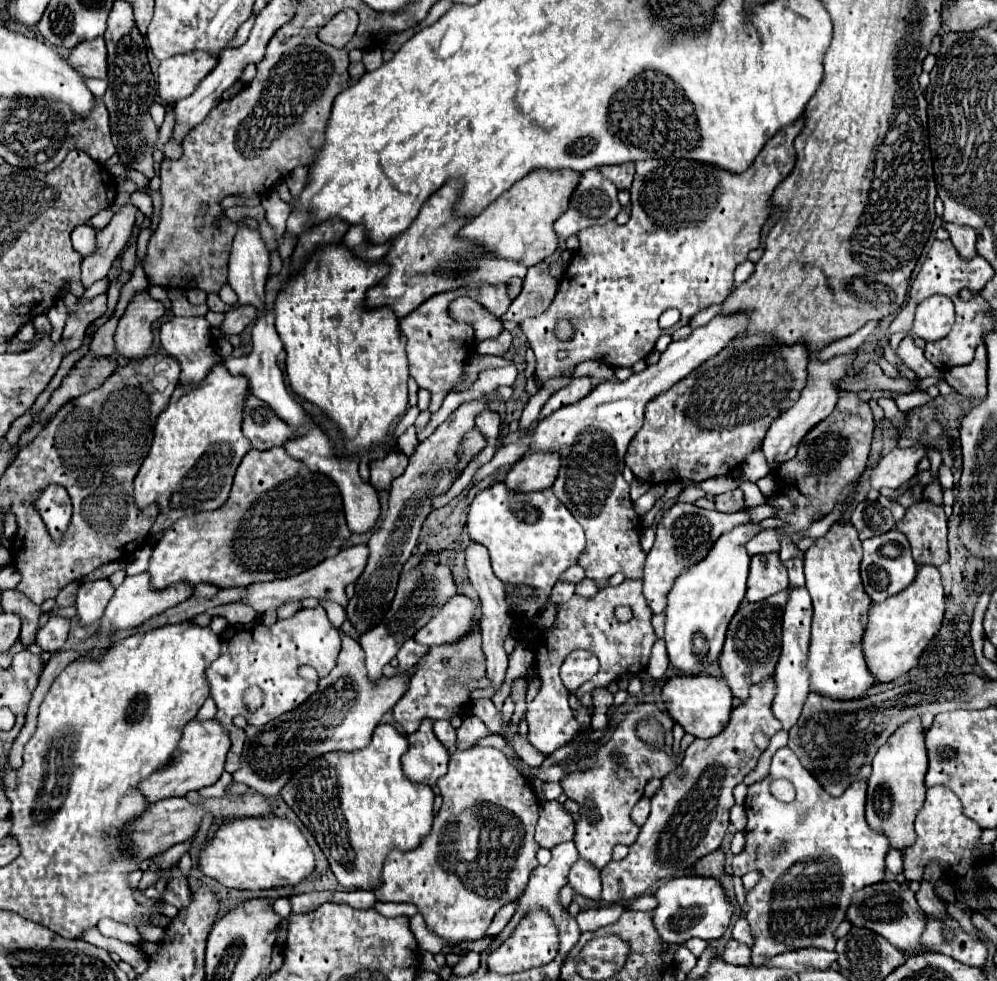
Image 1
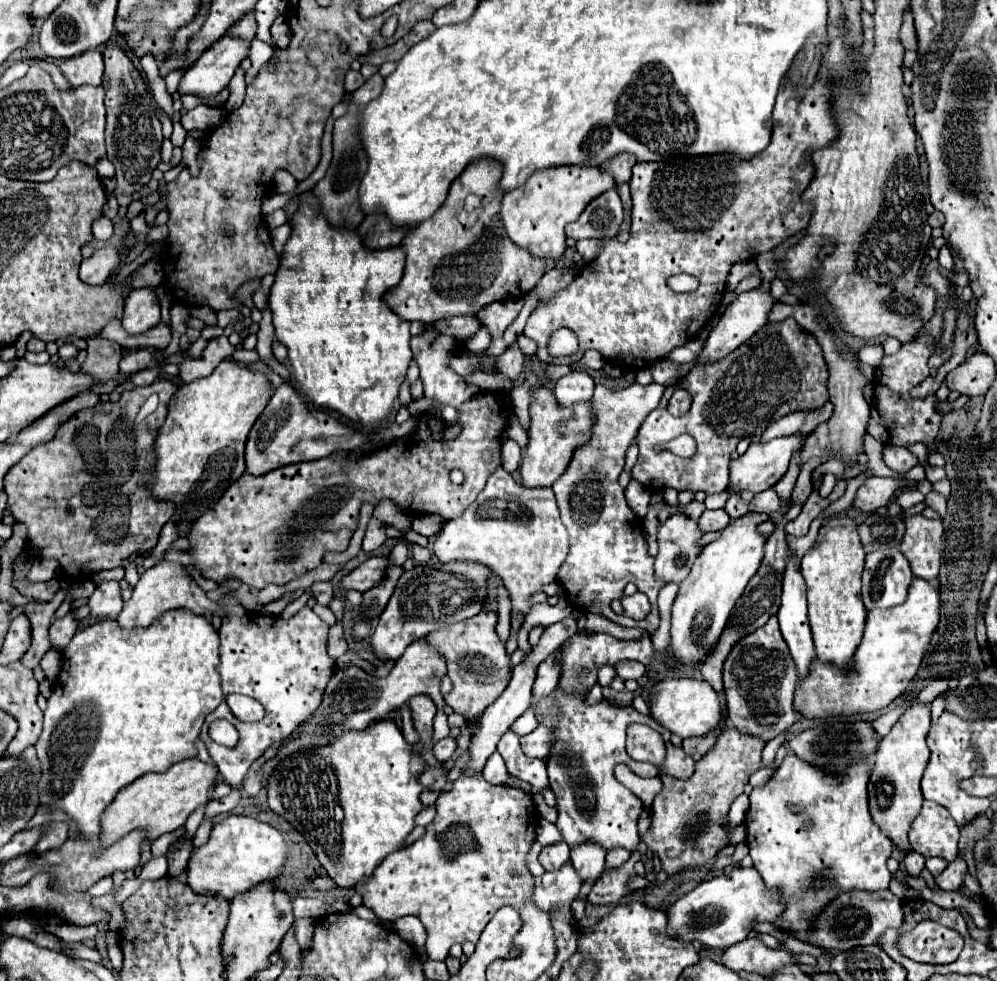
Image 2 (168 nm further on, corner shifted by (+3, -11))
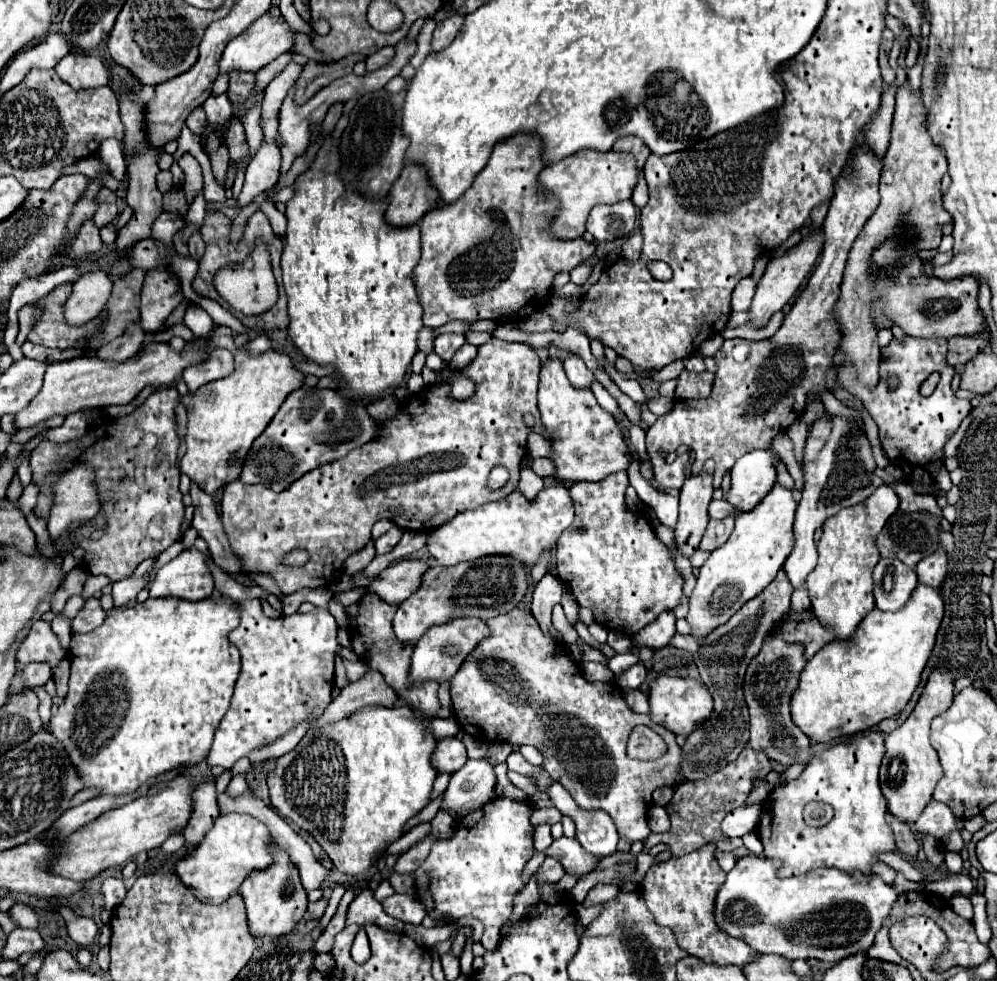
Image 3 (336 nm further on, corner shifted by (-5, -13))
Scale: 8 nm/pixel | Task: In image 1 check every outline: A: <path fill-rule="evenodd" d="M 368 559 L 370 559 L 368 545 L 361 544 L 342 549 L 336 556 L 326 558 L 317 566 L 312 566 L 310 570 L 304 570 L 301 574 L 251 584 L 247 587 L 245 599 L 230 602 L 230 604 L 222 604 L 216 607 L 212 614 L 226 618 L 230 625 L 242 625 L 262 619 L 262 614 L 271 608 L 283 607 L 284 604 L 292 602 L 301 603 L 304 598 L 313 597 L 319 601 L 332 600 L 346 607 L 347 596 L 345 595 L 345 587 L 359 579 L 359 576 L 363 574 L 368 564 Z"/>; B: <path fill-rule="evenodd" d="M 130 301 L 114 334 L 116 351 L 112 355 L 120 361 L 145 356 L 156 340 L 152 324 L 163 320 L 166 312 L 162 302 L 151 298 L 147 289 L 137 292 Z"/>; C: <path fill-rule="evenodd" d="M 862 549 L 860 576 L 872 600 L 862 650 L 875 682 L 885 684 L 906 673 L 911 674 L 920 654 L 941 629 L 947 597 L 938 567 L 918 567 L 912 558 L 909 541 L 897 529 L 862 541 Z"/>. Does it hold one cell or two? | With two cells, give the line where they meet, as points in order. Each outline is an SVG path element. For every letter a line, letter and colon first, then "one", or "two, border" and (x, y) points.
A: two, border (239, 601), (248, 603), (261, 615)
B: one
C: two, border (918, 567), (913, 579), (905, 589), (890, 595), (882, 601), (872, 603)

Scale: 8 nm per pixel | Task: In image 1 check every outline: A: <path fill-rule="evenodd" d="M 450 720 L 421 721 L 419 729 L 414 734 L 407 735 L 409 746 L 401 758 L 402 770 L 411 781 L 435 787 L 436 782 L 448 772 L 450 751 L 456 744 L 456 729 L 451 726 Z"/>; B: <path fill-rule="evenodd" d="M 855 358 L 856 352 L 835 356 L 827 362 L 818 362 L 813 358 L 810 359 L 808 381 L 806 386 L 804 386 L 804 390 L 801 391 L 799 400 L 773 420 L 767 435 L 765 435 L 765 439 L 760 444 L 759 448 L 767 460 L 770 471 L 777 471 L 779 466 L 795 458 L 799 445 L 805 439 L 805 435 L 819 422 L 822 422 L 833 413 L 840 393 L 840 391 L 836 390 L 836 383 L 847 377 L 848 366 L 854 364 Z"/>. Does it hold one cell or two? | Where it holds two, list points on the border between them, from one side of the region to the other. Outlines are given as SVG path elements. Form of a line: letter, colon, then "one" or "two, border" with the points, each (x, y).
A: two, border (434, 721), (432, 725), (434, 736), (450, 750)
B: one

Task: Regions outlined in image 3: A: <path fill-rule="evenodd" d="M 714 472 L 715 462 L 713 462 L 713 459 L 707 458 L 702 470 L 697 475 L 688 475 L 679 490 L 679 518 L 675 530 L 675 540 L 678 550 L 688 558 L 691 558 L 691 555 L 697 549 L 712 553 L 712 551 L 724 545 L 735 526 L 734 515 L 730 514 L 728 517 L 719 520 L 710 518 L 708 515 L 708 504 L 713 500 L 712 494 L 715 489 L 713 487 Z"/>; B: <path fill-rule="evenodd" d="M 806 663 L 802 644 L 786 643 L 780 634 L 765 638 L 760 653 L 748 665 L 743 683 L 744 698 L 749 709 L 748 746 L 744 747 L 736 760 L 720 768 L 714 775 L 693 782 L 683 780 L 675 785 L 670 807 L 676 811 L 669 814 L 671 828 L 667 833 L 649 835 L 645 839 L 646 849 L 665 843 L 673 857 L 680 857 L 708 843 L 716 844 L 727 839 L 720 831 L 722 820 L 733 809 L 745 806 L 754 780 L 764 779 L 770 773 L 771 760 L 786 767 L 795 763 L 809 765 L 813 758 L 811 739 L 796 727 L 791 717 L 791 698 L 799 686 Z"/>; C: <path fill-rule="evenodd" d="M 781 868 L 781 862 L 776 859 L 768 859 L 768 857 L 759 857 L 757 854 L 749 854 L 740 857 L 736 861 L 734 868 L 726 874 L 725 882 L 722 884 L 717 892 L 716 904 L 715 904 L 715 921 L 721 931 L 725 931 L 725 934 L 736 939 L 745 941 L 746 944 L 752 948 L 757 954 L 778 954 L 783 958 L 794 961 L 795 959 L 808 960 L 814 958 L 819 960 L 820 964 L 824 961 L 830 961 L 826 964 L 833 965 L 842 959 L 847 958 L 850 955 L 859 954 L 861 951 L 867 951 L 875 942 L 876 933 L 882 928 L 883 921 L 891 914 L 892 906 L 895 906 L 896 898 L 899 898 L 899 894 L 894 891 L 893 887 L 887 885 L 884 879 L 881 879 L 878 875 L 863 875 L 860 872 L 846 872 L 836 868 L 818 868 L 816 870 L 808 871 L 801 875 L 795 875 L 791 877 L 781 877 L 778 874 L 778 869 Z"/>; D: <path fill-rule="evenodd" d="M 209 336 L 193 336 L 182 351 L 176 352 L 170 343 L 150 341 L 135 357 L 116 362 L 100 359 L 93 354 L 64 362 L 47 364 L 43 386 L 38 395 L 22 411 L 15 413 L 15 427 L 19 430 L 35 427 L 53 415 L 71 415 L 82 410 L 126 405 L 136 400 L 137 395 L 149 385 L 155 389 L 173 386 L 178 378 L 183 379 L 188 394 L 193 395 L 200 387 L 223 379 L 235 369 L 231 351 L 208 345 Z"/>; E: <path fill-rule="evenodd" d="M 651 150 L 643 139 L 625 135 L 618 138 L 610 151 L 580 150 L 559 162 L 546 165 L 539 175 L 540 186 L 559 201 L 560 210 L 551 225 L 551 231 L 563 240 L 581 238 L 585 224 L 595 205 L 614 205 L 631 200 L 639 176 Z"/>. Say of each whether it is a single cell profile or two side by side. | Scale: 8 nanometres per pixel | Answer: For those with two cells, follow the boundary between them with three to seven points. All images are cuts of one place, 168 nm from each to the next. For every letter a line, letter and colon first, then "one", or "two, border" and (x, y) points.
A: two, border (711, 518), (701, 534), (698, 548)
B: two, border (748, 746), (756, 751), (761, 751), (770, 760)
C: one
D: two, border (213, 348), (201, 362), (192, 363), (181, 374), (181, 377)
E: two, border (612, 150), (630, 153), (636, 160), (636, 166), (641, 171)

